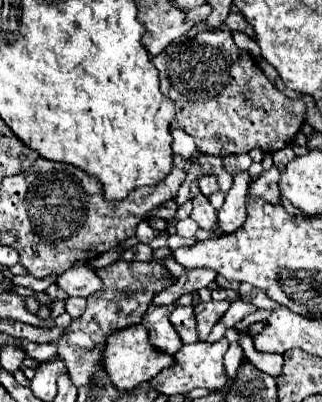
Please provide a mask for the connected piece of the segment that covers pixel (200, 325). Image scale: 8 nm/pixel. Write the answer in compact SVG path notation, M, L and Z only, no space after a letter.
M209 301L209 303L197 305L197 333L201 341L209 337L213 325L221 319L227 307L229 307L229 301Z

